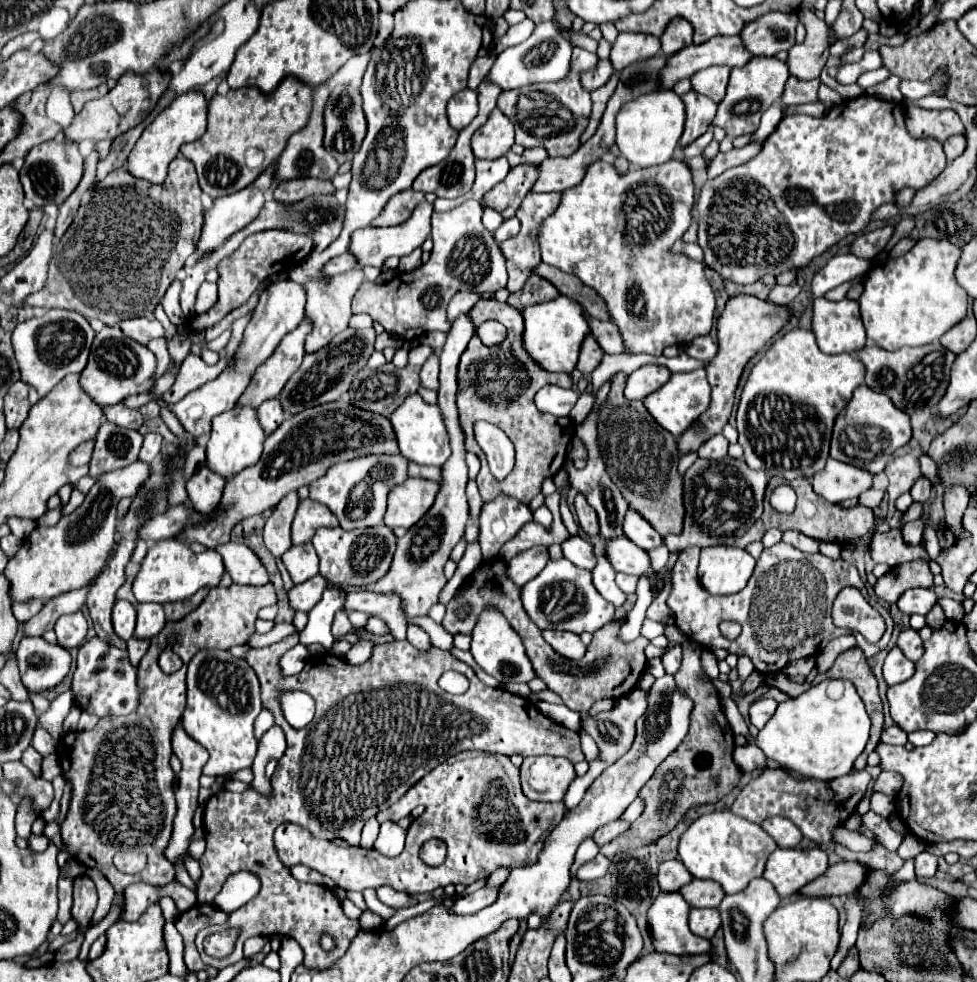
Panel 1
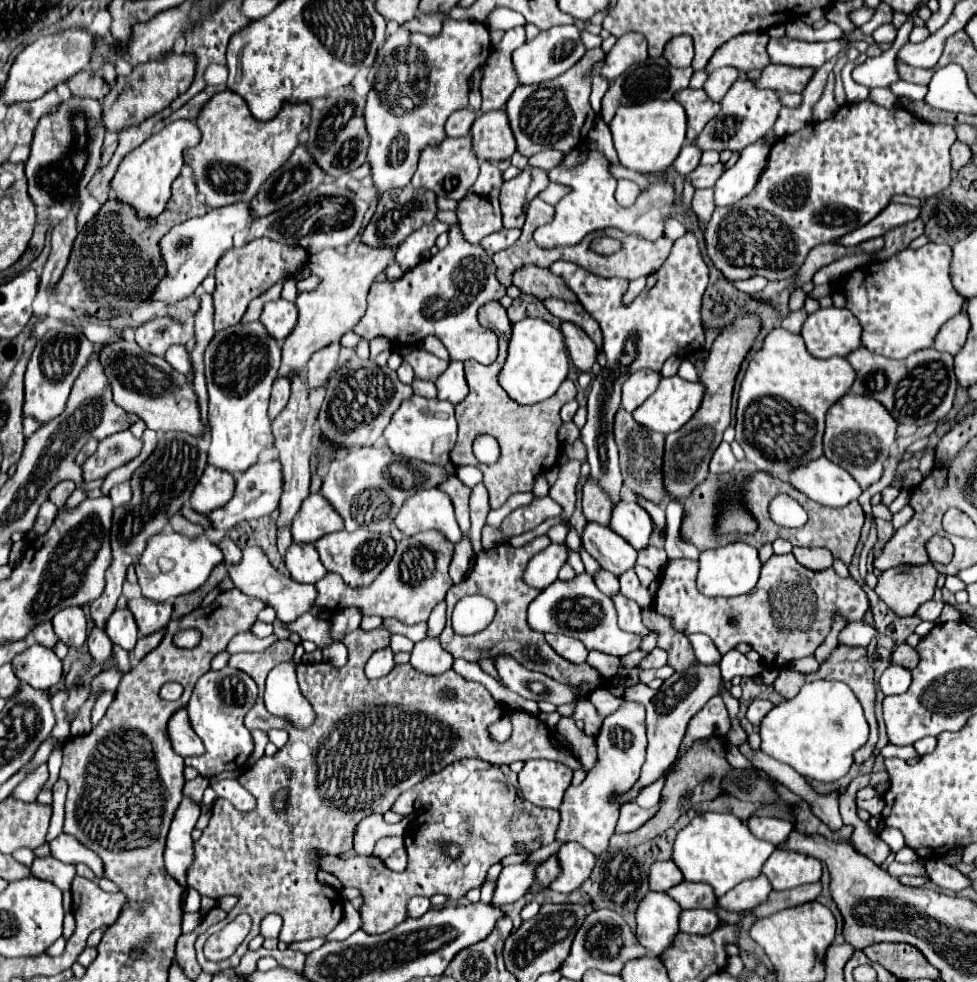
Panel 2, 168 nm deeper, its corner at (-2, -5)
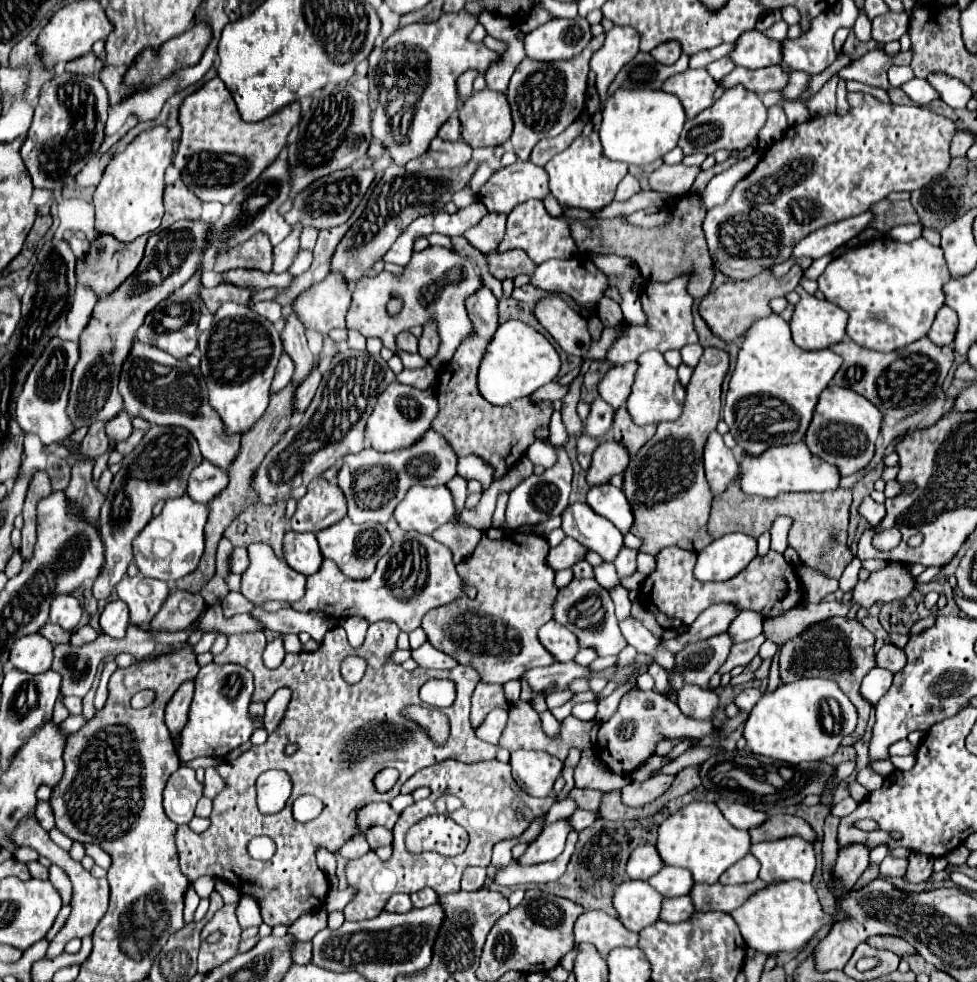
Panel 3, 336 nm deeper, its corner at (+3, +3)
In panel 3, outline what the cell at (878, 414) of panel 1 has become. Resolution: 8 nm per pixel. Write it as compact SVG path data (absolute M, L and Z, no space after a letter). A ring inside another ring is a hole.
M828 385L818 399L814 417L804 435L804 443L816 457L834 465L840 475L846 477L864 469L870 463L874 455L874 443L880 435L880 423L882 415L872 403L868 403L868 399L856 395L854 391Z

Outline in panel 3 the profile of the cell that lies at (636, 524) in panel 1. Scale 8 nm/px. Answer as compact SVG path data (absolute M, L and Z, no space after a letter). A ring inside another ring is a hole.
M610 483L590 487L586 495L586 503L602 517L612 521L620 533L628 533L634 519L632 519L632 509L626 503L622 491Z

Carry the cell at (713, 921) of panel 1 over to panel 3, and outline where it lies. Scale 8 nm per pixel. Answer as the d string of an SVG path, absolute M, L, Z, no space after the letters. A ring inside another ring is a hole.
M688 895L686 897L676 897L676 899L666 897L662 901L660 919L666 921L666 923L678 923L682 919L688 919L692 913L694 913L694 907L692 907L692 901L688 899Z

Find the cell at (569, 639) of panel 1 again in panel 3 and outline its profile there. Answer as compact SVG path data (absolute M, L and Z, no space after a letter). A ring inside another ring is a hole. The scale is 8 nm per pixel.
M548 621L538 629L538 639L544 645L544 649L560 663L572 661L578 653L578 639L568 631L564 625L556 621Z

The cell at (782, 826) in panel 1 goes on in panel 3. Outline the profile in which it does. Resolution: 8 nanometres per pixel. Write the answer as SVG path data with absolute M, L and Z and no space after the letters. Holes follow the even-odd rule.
M718 801L716 803L718 809L722 811L722 815L738 829L750 829L756 827L756 823L764 823L764 819L768 817L762 811L754 811L748 805L740 805L740 803L728 803L728 801Z

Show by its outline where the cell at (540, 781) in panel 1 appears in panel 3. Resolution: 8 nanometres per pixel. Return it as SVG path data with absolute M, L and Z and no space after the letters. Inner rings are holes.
M514 751L510 765L518 787L532 797L548 797L562 771L562 761L544 751Z

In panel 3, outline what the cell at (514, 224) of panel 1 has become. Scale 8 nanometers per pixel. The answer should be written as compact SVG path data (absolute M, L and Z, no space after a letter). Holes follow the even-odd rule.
M488 213L472 229L468 229L464 233L464 237L478 251L492 253L492 251L498 249L502 237L504 237L504 229L506 229L506 215L502 215L502 213Z

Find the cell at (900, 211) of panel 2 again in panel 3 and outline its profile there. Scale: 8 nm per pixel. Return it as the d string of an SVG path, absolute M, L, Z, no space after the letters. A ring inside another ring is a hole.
M872 213L856 215L852 219L844 219L840 223L832 223L832 227L824 227L820 231L814 231L812 235L806 235L802 241L796 243L792 257L812 257L818 259L826 253L832 253L852 237L856 237L860 231L866 229L866 225L872 221Z

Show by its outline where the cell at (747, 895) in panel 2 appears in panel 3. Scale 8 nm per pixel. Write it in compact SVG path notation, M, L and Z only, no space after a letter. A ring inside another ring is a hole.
M748 853L738 863L734 863L728 871L724 871L724 875L720 877L720 883L724 883L724 885L750 883L750 881L758 879L758 871L760 871L760 863L754 859L754 855Z

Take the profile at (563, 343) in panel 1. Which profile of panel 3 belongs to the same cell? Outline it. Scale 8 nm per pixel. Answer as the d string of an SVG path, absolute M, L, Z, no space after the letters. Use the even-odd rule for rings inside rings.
M506 321L502 323L492 341L488 343L484 357L478 367L476 387L484 399L492 405L508 405L514 399L532 395L538 387L556 379L560 371L560 357L554 347L540 335L536 329L522 321Z

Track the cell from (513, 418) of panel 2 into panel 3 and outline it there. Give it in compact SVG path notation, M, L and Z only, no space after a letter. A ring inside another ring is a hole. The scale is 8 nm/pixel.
M482 285L474 295L466 299L466 311L472 321L472 335L460 343L452 361L448 361L438 371L434 391L440 411L432 421L432 429L450 441L458 457L470 453L482 457L488 465L494 467L494 479L500 479L536 441L534 431L550 423L552 403L532 403L530 397L524 397L504 407L488 405L488 401L476 391L476 365L480 363L480 355L484 355L484 347L490 343L494 331L498 329L498 301L492 291Z

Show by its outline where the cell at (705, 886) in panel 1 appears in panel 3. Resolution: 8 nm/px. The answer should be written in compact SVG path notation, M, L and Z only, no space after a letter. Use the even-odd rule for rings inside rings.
M662 867L656 875L648 879L648 883L662 895L662 897L682 897L688 895L688 891L694 885L694 879L690 871L678 869L678 867Z

